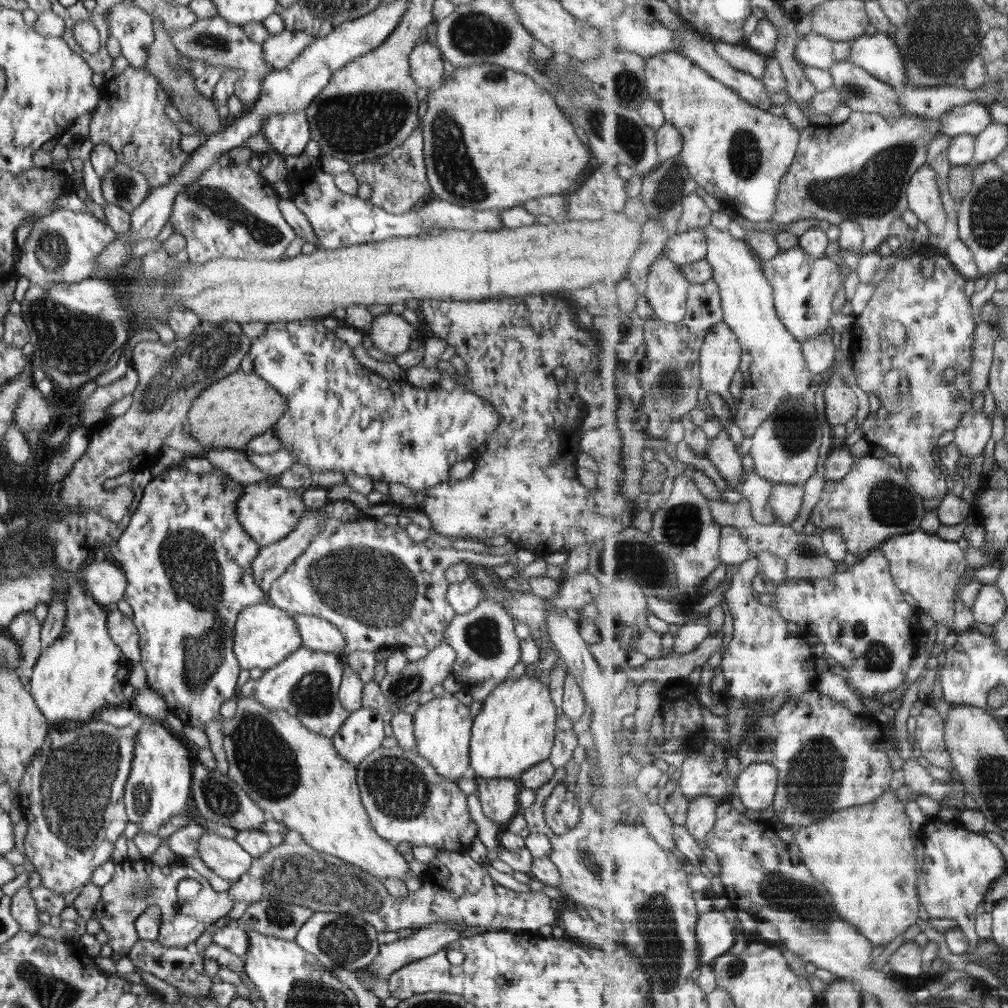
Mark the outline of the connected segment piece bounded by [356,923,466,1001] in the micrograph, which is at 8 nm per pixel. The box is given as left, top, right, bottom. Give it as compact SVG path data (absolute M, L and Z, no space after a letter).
M432 923L414 930L407 937L399 938L392 943L381 944L379 945L379 951L375 959L370 962L368 966L358 970L356 975L367 991L374 993L379 999L384 1001L391 996L387 978L392 975L394 971L415 960L426 958L442 950L447 944L458 940L465 927L464 925L457 925L456 923Z

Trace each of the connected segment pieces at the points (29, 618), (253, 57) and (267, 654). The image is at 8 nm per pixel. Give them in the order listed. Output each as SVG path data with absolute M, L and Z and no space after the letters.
M34 611L23 613L10 624L7 631L10 638L21 646L23 659L15 671L22 684L28 688L30 674L32 674L33 666L36 659L41 655L43 648L41 645L41 625L36 620Z
M220 15L209 19L197 19L188 28L173 30L170 32L170 38L178 54L192 61L204 61L209 65L221 68L242 69L244 74L261 80L270 73L263 55L262 45L257 41L250 40L242 27L228 22Z
M265 602L246 606L239 612L234 626L233 651L242 669L261 668L263 671L277 665L291 652L302 646L302 637L292 619L292 614Z

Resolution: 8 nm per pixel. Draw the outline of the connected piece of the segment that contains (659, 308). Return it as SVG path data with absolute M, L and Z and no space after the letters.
M666 250L654 263L646 294L660 318L681 323L689 314L692 285L685 270Z

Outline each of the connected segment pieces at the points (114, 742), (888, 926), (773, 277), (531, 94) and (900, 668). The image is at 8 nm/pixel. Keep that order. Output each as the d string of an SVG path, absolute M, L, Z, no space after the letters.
M93 719L83 724L82 728L70 732L48 732L45 743L27 764L17 795L19 808L28 823L28 834L24 840L26 855L40 874L41 884L61 896L86 886L94 870L111 859L114 844L123 834L127 820L123 796L139 731L137 723L114 727L110 723Z
M895 788L876 802L833 812L810 826L798 828L795 842L816 878L832 892L835 905L844 920L855 924L874 944L890 944L908 932L910 926L918 924L922 908L919 891L921 867L916 866L918 858L916 842L912 838L912 818L908 816L906 802L900 800Z
M802 244L786 249L764 264L768 278L775 286L777 309L782 320L802 341L825 335L836 314L834 300L842 288L844 276L836 257L816 258Z
M481 62L469 67L455 67L454 74L448 77L448 80L442 86L436 87L434 92L430 92L428 110L426 110L426 114L421 119L422 125L424 125L421 131L423 134L423 158L427 170L427 181L433 190L435 198L457 204L458 206L469 206L477 210L510 210L509 208L522 206L523 202L530 200L530 198L536 198L536 196L556 195L556 192L561 194L564 190L572 188L578 180L582 180L582 176L584 178L588 176L590 170L586 170L586 166L592 160L590 152L578 140L570 120L564 118L564 114L560 112L560 108L556 106L556 102L548 94L547 88L538 86L536 82L538 81L530 73L514 72L514 70L504 68L499 64Z
M882 546L875 548L865 559L858 561L846 572L822 579L789 578L786 582L778 583L775 595L778 608L788 621L806 626L808 632L821 638L826 645L827 656L831 661L843 663L847 670L847 678L858 695L866 698L878 699L887 692L898 690L904 686L912 662L920 650L920 638L924 633L919 613L916 608L906 600L906 594L892 572L892 562L886 556Z

